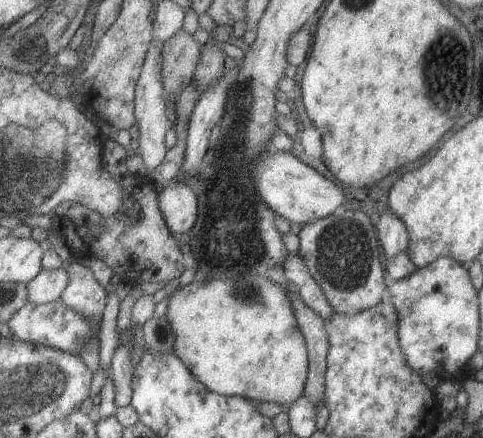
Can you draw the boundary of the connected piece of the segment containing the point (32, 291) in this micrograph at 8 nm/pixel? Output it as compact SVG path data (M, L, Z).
M65 266L60 269L44 269L36 279L28 283L28 299L32 303L47 304L58 301L70 283Z

